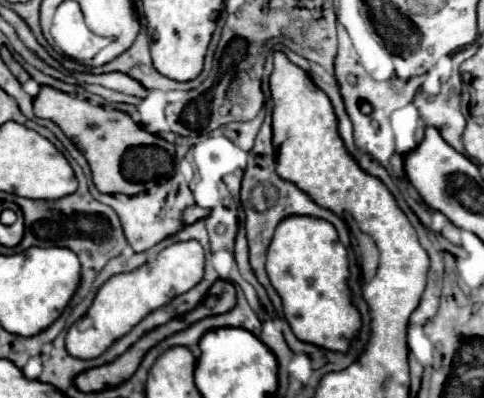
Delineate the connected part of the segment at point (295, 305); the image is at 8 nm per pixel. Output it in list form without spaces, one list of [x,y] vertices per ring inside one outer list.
[[[295,215],[283,219],[275,229],[275,235],[267,251],[267,275],[283,301],[285,319],[291,325],[297,339],[341,353],[349,349],[351,339],[357,335],[361,327],[361,317],[355,305],[351,303],[351,291],[347,287],[347,277],[349,277],[347,249],[341,245],[335,227],[329,221],[309,215]]]

